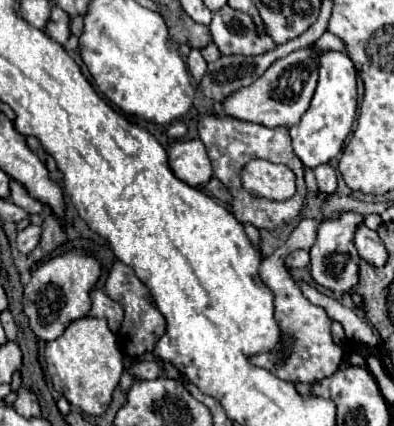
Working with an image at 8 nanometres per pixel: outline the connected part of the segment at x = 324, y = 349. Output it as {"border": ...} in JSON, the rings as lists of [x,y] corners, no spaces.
{"border":[[[301,220],[297,224],[297,230],[291,232],[291,236],[287,238],[287,244],[283,244],[281,248],[277,248],[271,256],[267,256],[261,262],[259,268],[259,276],[261,280],[275,292],[275,320],[279,322],[279,326],[293,338],[293,350],[289,354],[289,358],[285,362],[279,360],[279,354],[259,354],[255,358],[251,358],[251,362],[255,366],[267,368],[273,374],[277,374],[281,380],[291,380],[291,382],[319,382],[321,378],[329,378],[337,366],[343,360],[343,350],[331,340],[331,320],[327,318],[325,310],[319,306],[313,306],[299,290],[299,286],[293,282],[293,278],[289,276],[283,258],[296,249],[304,249],[309,251],[313,242],[317,240],[317,228],[321,226],[319,220]]]}

